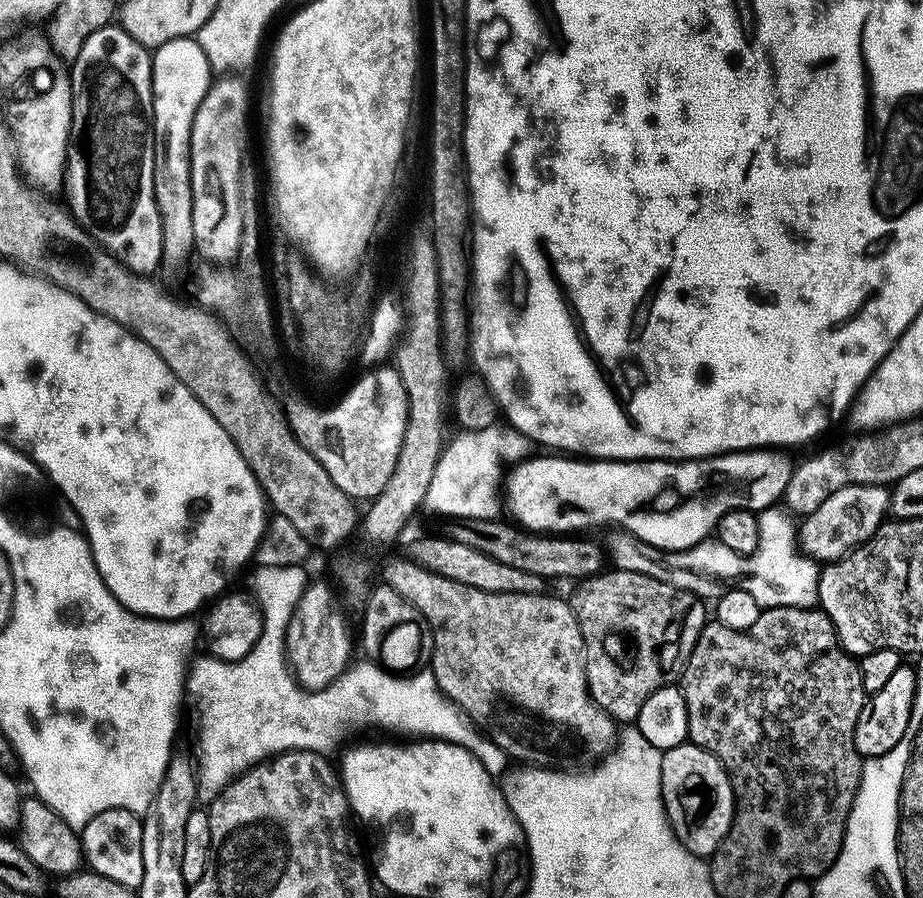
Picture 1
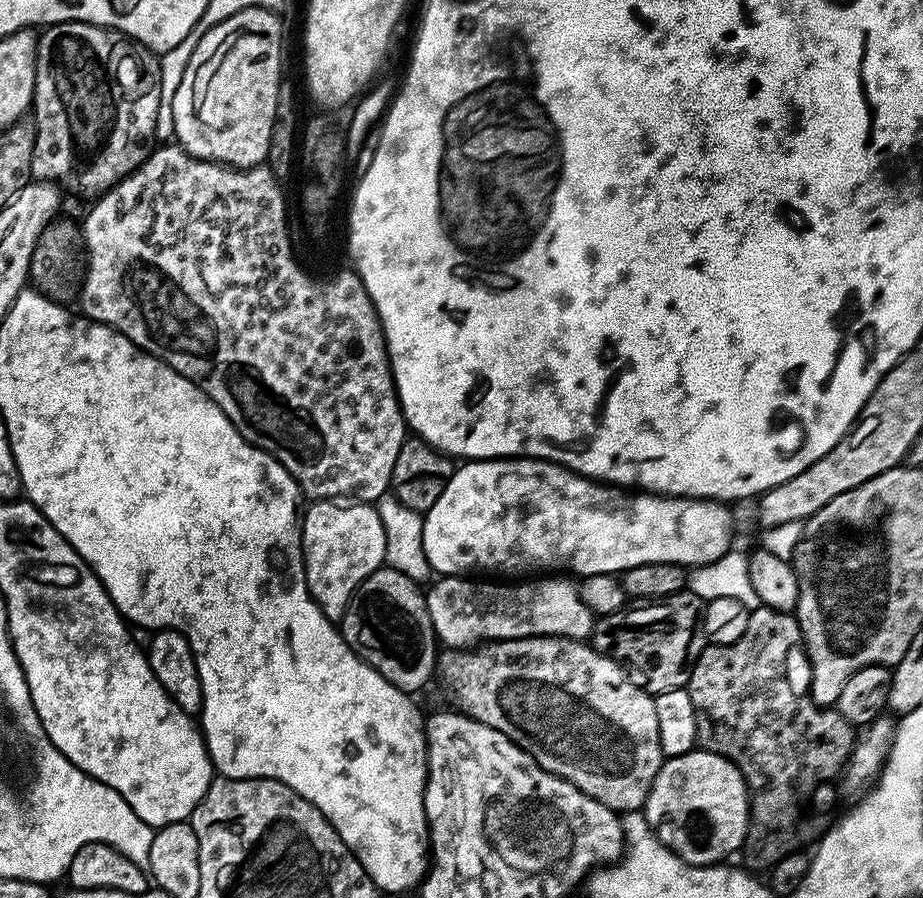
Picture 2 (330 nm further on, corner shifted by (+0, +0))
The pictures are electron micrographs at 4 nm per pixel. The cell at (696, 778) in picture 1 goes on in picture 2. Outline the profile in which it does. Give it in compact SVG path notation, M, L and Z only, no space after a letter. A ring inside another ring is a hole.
M693 750L665 759L642 811L656 837L674 854L691 864L719 864L727 861L731 852L739 853L743 849L748 833L748 787L729 760L713 752Z

